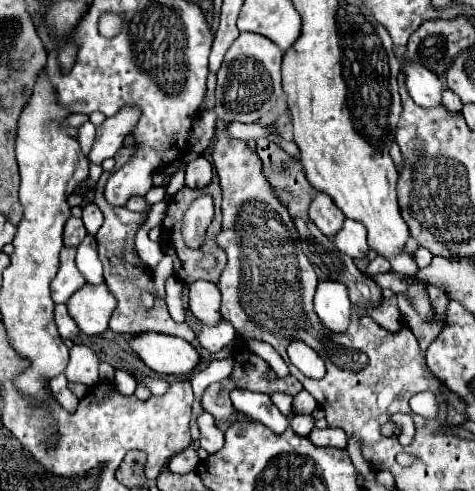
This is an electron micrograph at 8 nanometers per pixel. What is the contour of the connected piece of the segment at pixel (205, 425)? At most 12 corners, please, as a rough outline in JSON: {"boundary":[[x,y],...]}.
{"boundary":[[211,414],[197,418],[199,444],[207,454],[223,448],[223,432]]}

